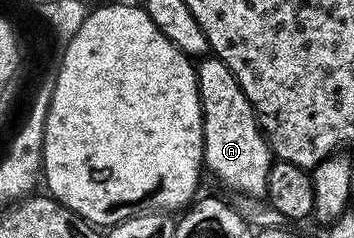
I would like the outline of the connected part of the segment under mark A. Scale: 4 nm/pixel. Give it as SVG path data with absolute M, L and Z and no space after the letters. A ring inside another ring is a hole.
M215 57L201 58L195 69L202 105L205 168L209 172L212 170L222 186L237 191L237 196L250 199L267 196L274 156L260 129L255 109L246 93L242 93L242 85L238 85L238 77L234 77L228 66Z

